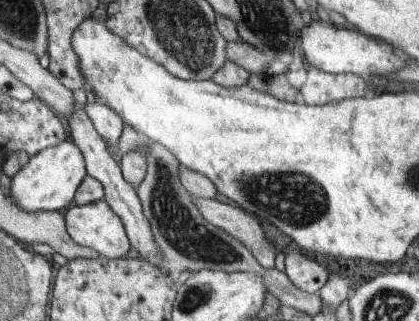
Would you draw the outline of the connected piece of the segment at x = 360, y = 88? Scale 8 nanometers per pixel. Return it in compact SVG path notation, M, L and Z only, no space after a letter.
M311 67L304 85L297 89L300 101L308 105L324 105L340 100L364 97L366 83L357 74L330 73Z

